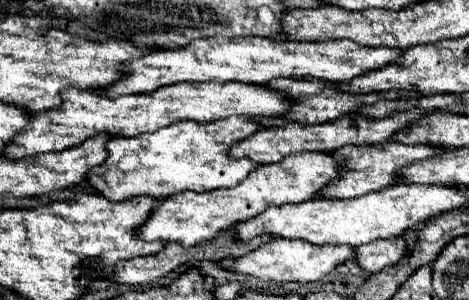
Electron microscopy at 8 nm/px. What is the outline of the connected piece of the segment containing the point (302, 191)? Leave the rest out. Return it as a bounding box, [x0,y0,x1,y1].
[133,152,337,248]

